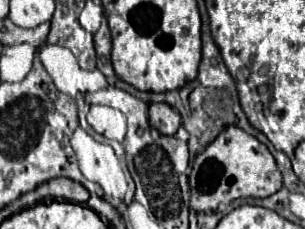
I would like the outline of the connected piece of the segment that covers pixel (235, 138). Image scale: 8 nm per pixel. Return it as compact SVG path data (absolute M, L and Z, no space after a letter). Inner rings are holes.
M228 125L192 163L192 171L190 171L190 207L196 211L210 211L216 209L220 203L232 203L234 199L240 197L268 197L274 195L276 191L282 189L282 175L276 167L276 161L272 157L272 153L268 151L266 145L262 145L254 135L246 133L244 129L236 127L236 125Z

